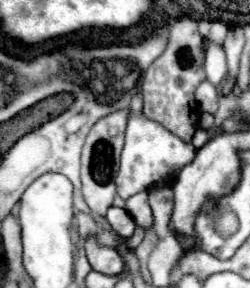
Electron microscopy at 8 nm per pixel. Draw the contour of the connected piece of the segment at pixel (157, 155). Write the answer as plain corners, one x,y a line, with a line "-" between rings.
136,93
130,103
130,117
126,125
126,143
122,149
122,163
116,177
116,189
122,199
128,199
130,195
138,191
146,191
152,185
166,185
174,171
188,165
196,155
196,149
192,143
180,141
176,135
172,135
168,129
164,129
160,123
144,117
142,113
142,95

